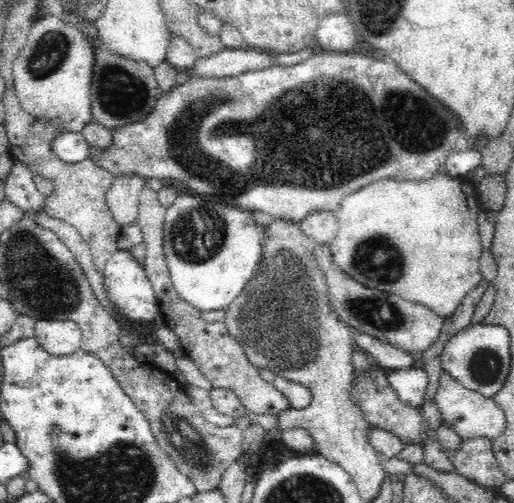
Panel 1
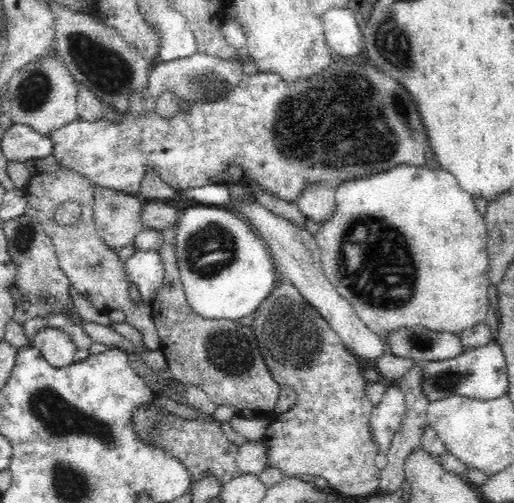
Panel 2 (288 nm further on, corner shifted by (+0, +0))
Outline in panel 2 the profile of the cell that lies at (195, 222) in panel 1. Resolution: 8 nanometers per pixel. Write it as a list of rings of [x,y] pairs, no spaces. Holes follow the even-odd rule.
[[[194,206],[180,212],[176,256],[186,298],[202,318],[240,320],[254,314],[280,282],[266,240],[236,212],[216,206]]]

